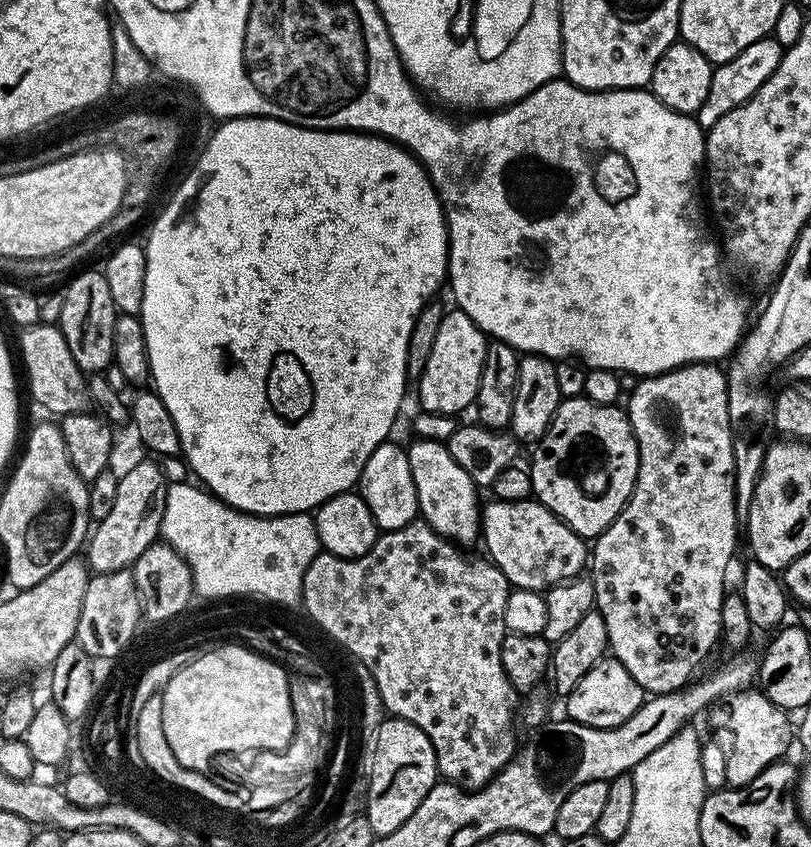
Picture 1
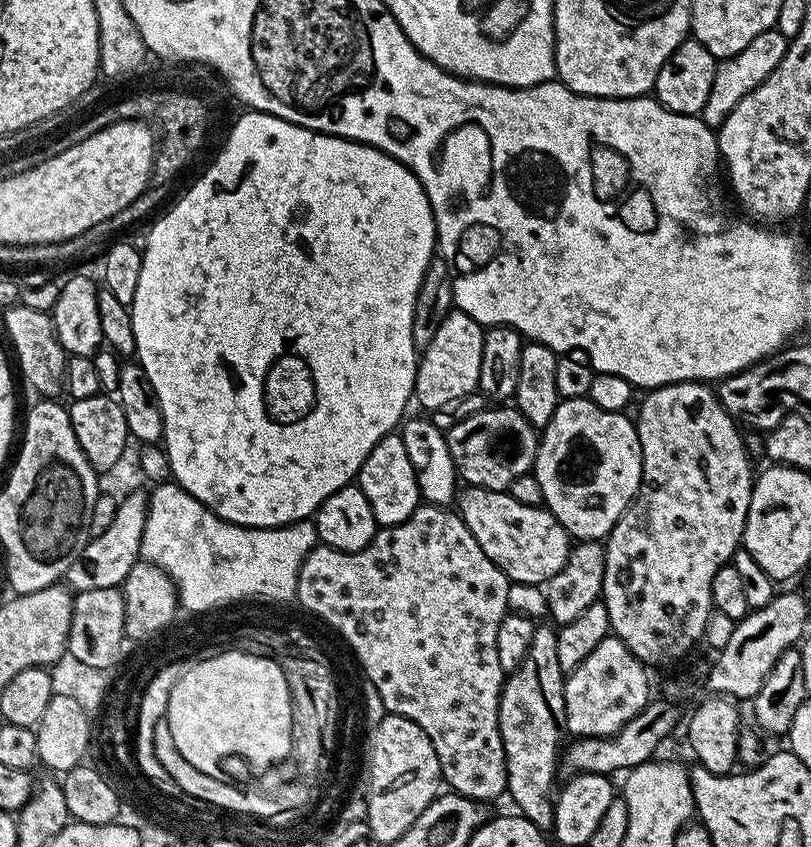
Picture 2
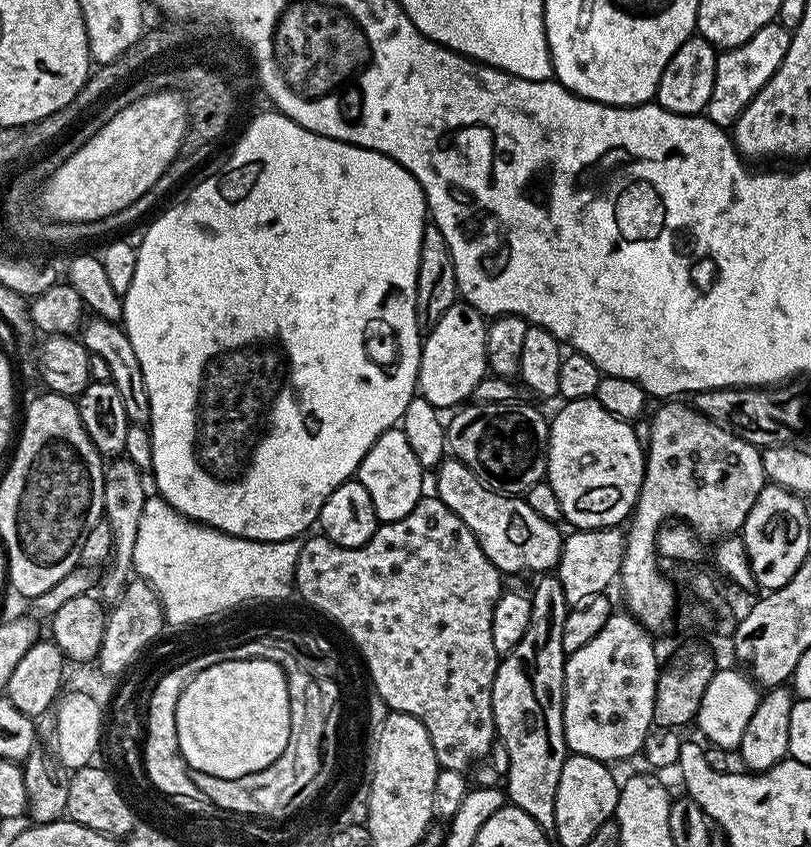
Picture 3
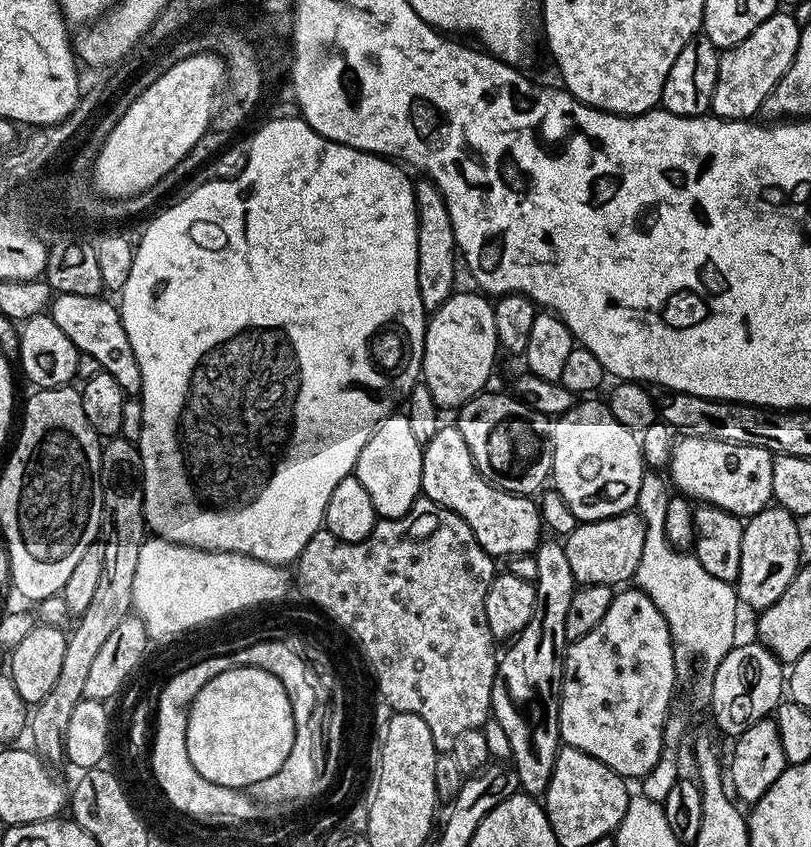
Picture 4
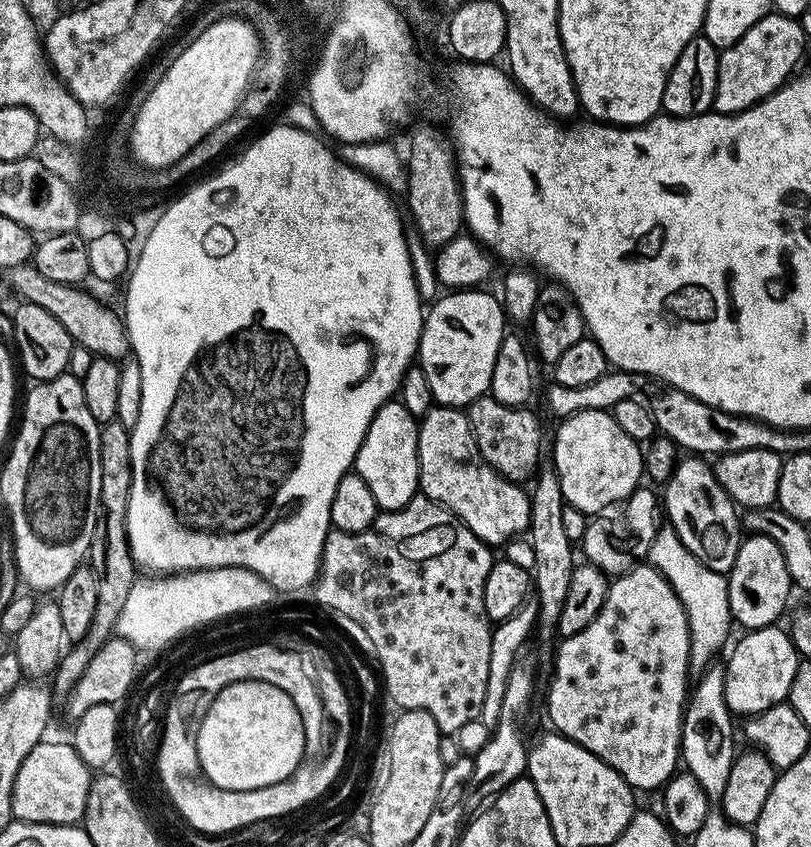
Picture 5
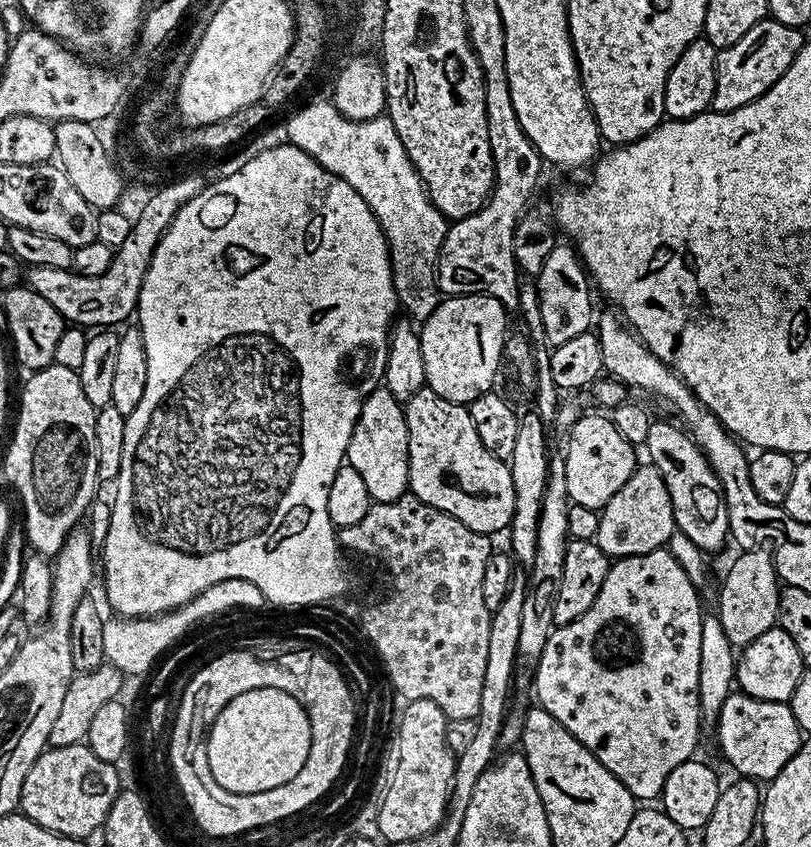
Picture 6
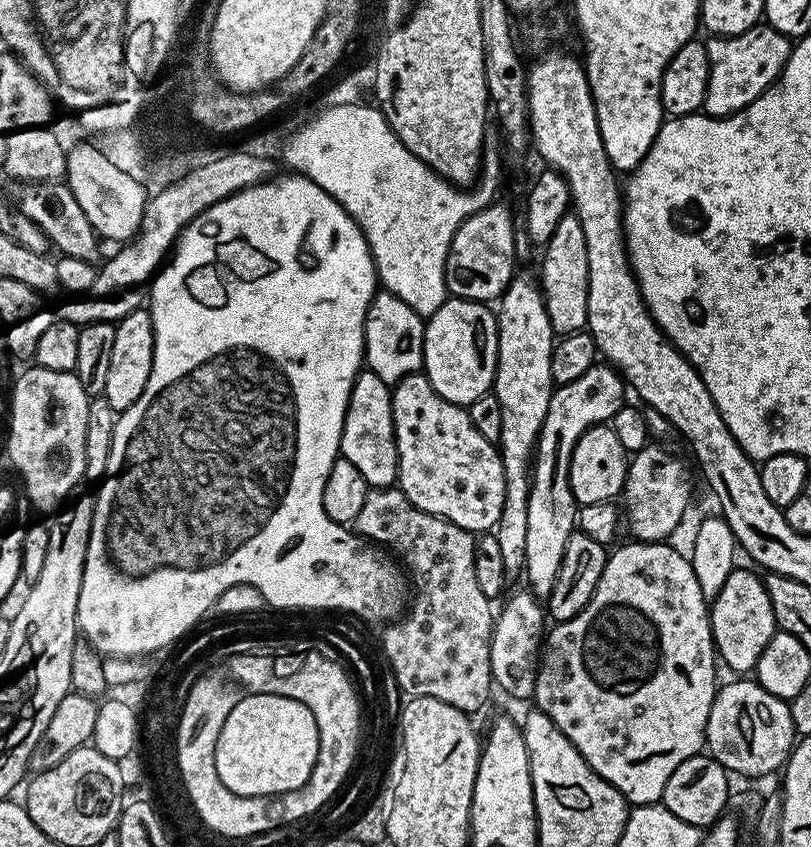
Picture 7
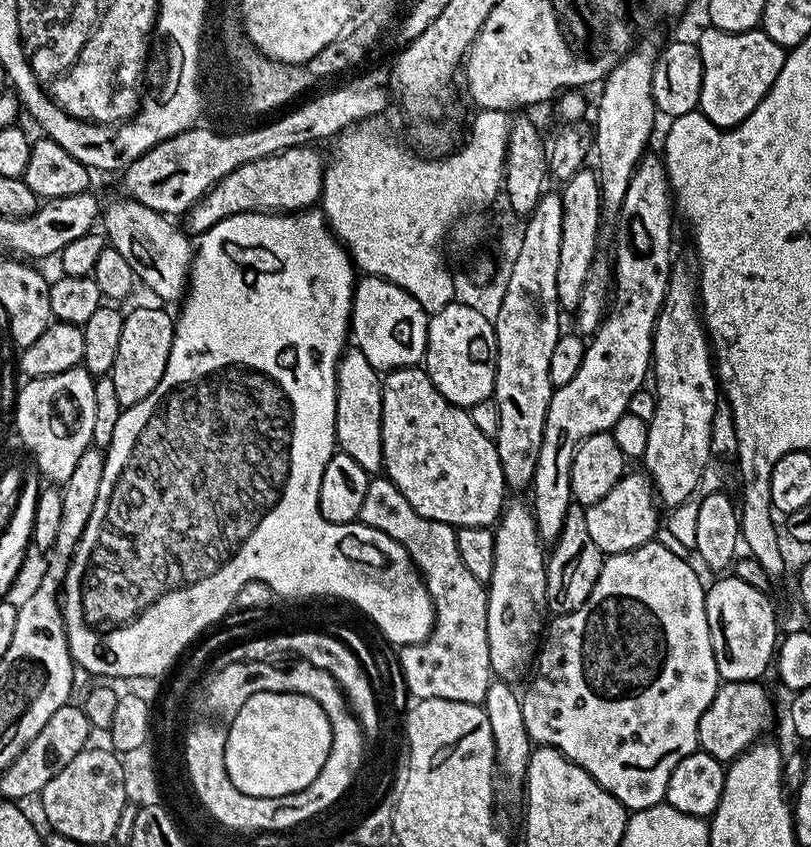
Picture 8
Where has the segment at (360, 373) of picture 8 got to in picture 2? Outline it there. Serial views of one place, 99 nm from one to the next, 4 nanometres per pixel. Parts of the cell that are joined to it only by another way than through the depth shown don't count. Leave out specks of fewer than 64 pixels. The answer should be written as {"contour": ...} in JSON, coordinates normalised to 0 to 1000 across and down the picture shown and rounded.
{"contour":[[[480,512],[472,515],[456,531],[454,540],[449,542],[448,550],[441,558],[441,575],[446,583],[451,583],[451,593],[461,602],[461,612],[465,620],[477,621],[481,619],[493,619],[506,612],[506,607],[519,594],[518,575],[513,568],[513,556],[510,550],[506,550],[506,536],[501,536],[501,527],[496,522],[492,512]]]}

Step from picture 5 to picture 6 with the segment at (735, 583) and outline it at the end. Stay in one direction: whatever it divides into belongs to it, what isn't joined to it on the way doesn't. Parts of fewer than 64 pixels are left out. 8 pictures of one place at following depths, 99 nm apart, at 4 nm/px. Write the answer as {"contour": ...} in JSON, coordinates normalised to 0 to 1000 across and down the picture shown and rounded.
{"contour":[[[946,646],[925,647],[914,651],[911,655],[893,680],[885,718],[890,741],[904,763],[930,758],[935,749],[945,749],[945,744],[949,744],[957,737],[964,693],[957,678],[957,666],[952,662],[952,653]]]}

